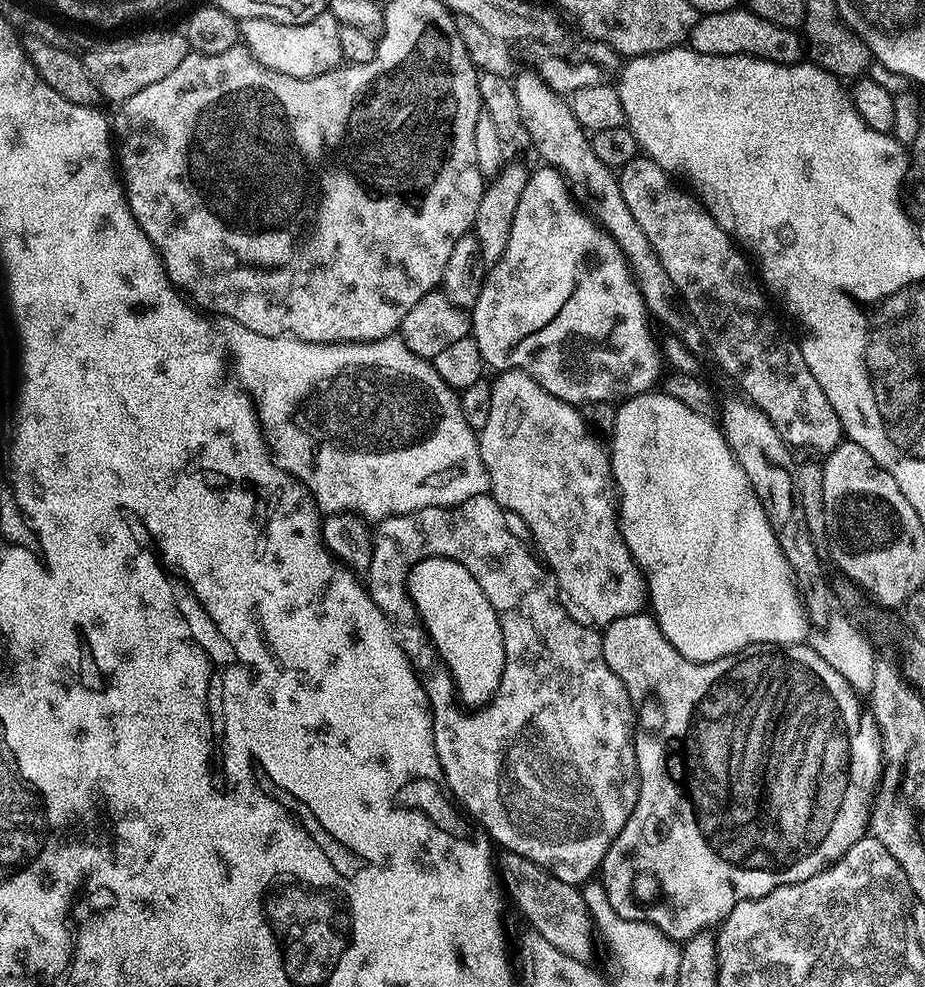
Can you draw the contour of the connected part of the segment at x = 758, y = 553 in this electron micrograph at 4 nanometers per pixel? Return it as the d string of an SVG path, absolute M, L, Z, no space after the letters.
M649 390L643 392L641 396L629 396L627 400L619 405L620 408L616 412L616 425L612 428L612 444L610 443L610 459L612 461L612 478L614 487L618 493L618 519L620 522L620 533L626 542L626 546L630 550L630 554L634 558L634 562L640 568L640 573L644 576L644 586L646 589L646 600L650 605L651 615L655 616L656 624L662 630L662 634L670 642L670 646L674 646L674 650L678 650L678 654L682 654L682 658L692 660L695 664L705 664L706 662L714 662L718 658L726 658L727 656L735 656L743 653L745 648L753 646L787 646L789 644L802 644L808 639L810 625L808 615L804 612L804 607L800 601L800 595L796 589L796 583L792 577L793 565L786 562L786 554L782 554L782 546L778 546L778 538L774 538L774 530L770 530L770 522L766 518L766 510L762 506L760 499L754 494L754 490L750 486L750 482L746 478L746 474L742 470L742 466L738 466L738 462L734 458L734 454L730 450L728 443L724 441L724 434L719 427L709 417L702 414L694 414L694 410L689 410L687 406L682 406L682 402L670 398L662 390Z

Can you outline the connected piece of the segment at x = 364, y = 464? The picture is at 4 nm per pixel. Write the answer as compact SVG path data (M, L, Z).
M224 320L224 340L228 343L227 355L230 368L236 371L243 389L260 421L260 430L264 433L264 442L277 466L284 473L303 484L316 501L321 513L348 512L368 522L379 522L391 516L401 516L407 512L416 512L420 508L450 508L475 496L483 496L489 491L486 466L482 462L477 429L471 428L462 418L462 406L457 389L449 387L432 365L431 360L423 360L405 346L399 335L387 336L385 340L371 340L368 344L315 344L302 342L292 336L268 336L264 332L250 330L245 324L233 320Z

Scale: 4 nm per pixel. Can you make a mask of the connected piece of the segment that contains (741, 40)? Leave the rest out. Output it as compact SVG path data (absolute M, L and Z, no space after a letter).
M744 6L703 13L692 31L690 46L702 54L753 56L779 64L799 64L806 56L806 45L797 29L766 22L766 18L758 18L758 14L749 12Z

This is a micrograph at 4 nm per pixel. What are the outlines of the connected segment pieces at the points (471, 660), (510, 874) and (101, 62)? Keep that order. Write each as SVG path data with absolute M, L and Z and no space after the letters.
M431 556L416 563L406 586L417 616L453 680L459 701L468 708L488 704L501 684L505 646L497 612L482 586L460 562L445 556Z
M501 851L496 858L496 868L503 889L505 886L528 920L528 926L562 953L576 961L587 963L592 954L594 929L581 889L577 885L562 882L537 863L530 862L528 858L513 852Z
M183 31L148 32L145 36L136 36L133 40L124 40L121 44L108 44L105 48L92 48L83 53L82 59L86 66L86 74L94 82L101 97L106 101L123 102L134 98L138 90L146 90L154 82L162 82L166 74L172 73L188 56L190 49L188 39Z

